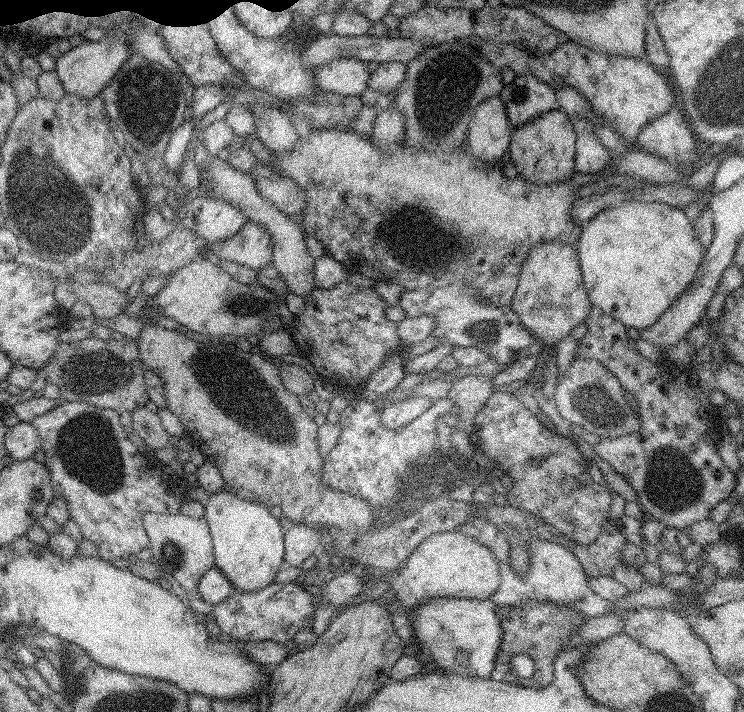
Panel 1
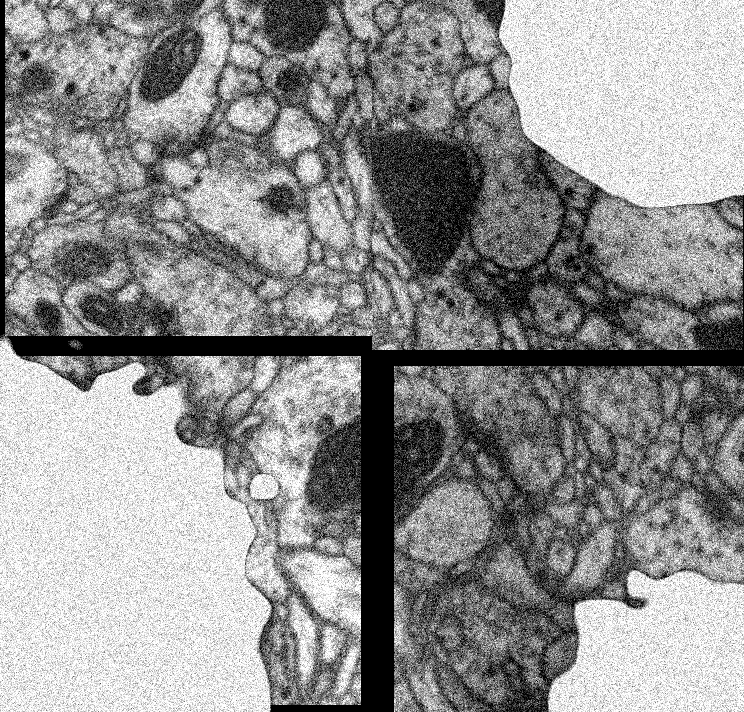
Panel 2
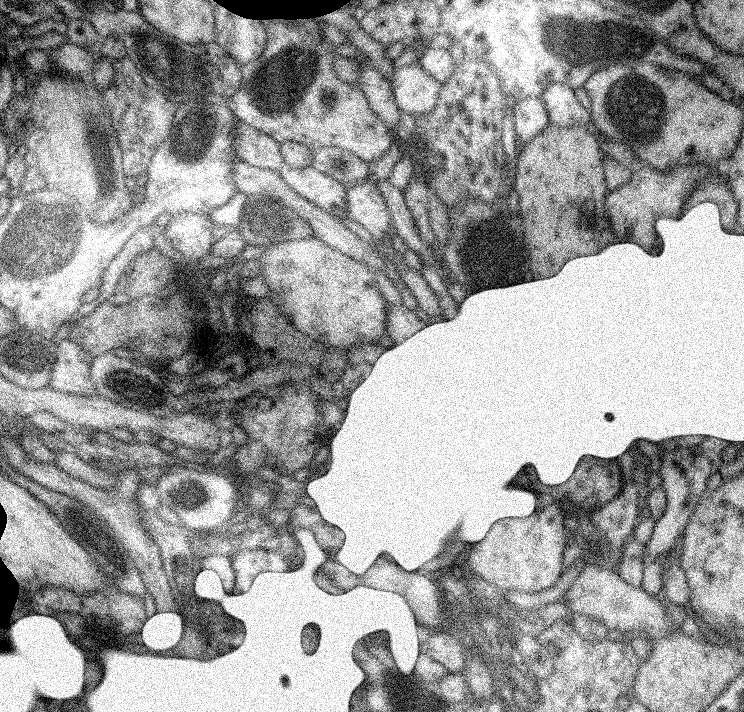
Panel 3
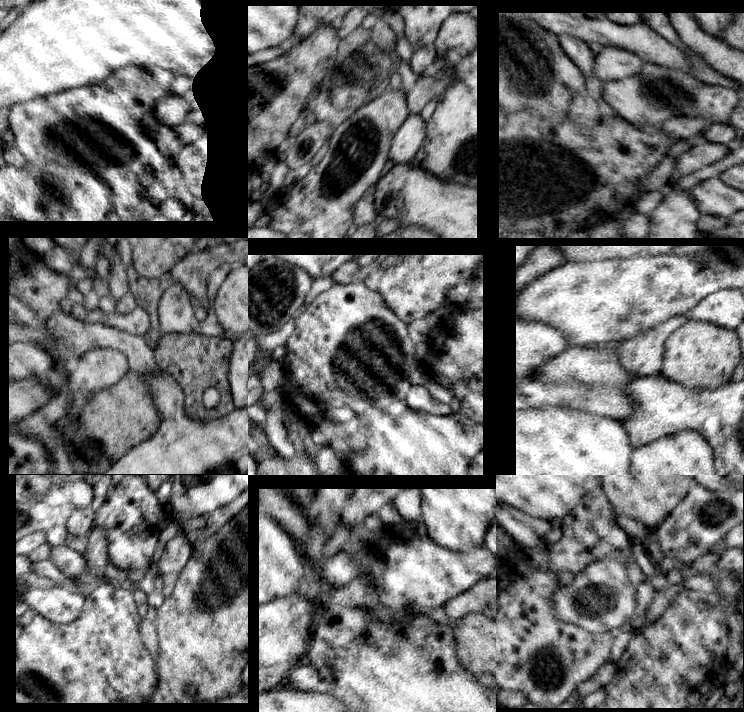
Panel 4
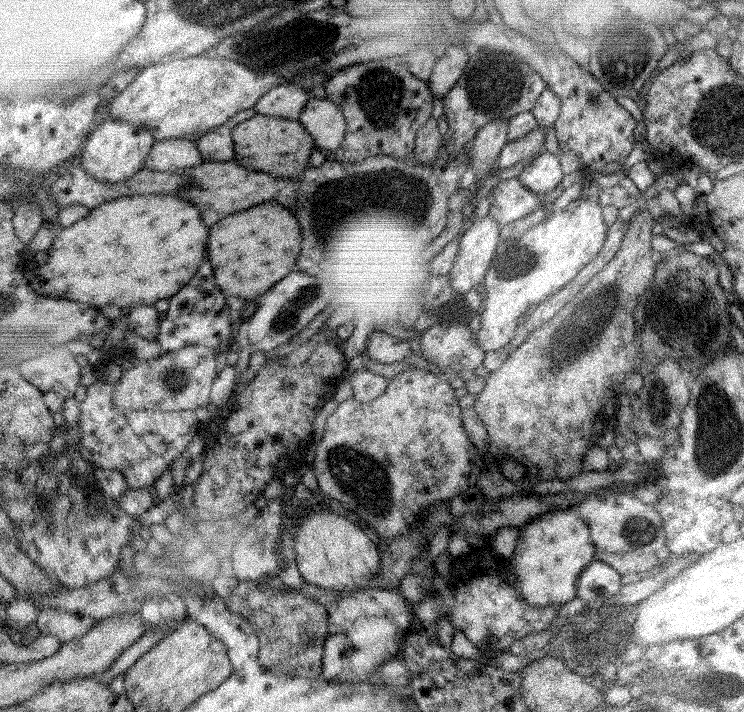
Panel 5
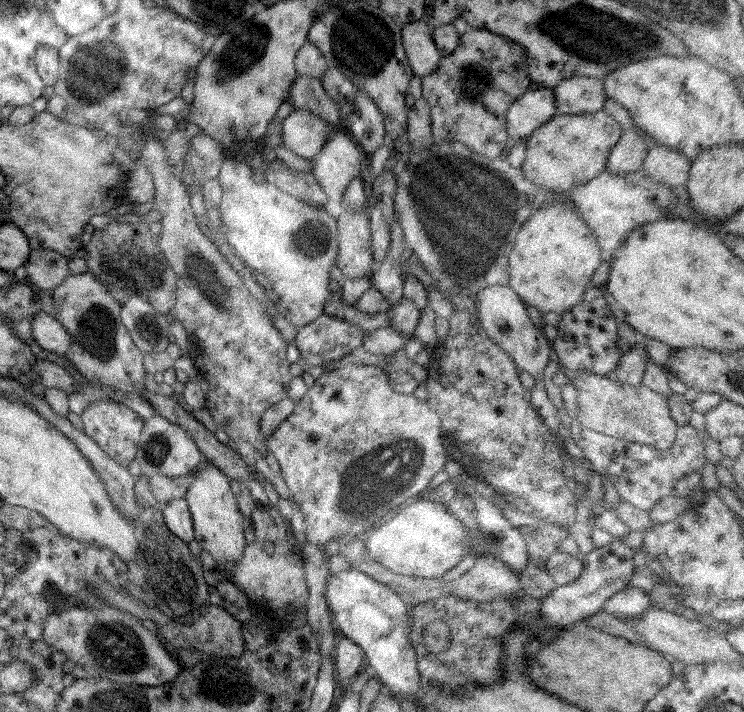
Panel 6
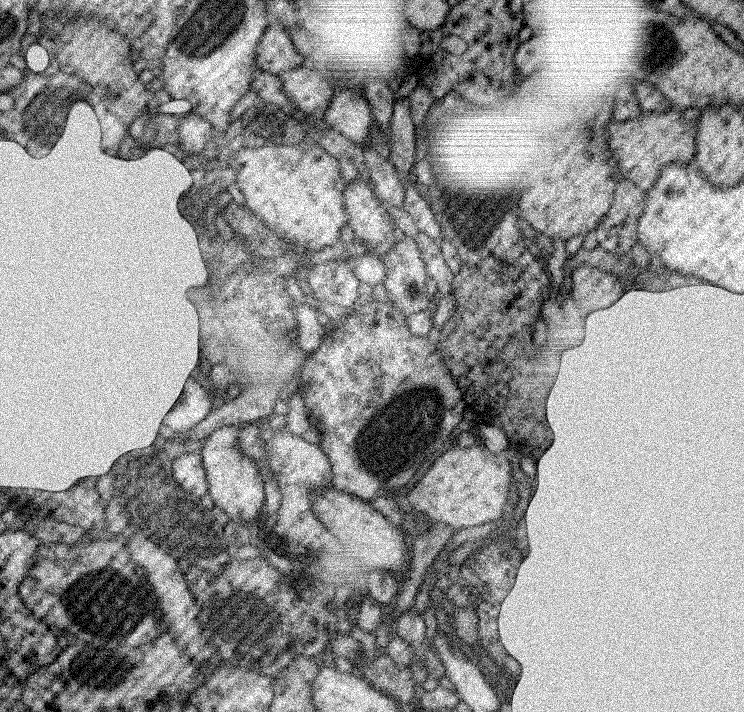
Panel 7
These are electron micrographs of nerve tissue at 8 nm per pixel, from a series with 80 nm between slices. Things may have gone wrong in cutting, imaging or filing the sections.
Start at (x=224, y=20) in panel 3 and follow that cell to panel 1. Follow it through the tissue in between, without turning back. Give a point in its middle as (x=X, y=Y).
(x=267, y=19)

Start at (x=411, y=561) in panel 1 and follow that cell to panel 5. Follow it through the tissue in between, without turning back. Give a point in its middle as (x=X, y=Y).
(x=331, y=553)

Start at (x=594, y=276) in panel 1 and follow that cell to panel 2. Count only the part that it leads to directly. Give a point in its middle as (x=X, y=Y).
(x=649, y=241)

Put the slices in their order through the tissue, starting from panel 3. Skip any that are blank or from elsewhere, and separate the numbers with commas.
3, 7, 2, 6, 5, 4, 1

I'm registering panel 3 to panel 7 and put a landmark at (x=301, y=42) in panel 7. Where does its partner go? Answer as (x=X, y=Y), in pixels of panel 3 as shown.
(x=289, y=146)

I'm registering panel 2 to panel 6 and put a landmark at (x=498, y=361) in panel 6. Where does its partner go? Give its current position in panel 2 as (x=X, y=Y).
(x=475, y=323)

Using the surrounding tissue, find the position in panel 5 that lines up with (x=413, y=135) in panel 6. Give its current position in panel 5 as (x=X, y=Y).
(x=431, y=163)

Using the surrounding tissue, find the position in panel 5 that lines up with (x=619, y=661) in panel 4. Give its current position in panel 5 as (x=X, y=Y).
(x=203, y=438)

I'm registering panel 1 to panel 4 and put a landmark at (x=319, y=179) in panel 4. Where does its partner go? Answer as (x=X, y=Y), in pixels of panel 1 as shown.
(x=121, y=459)

